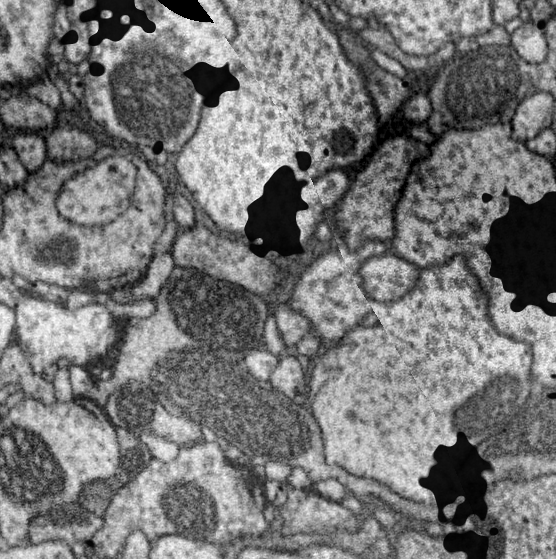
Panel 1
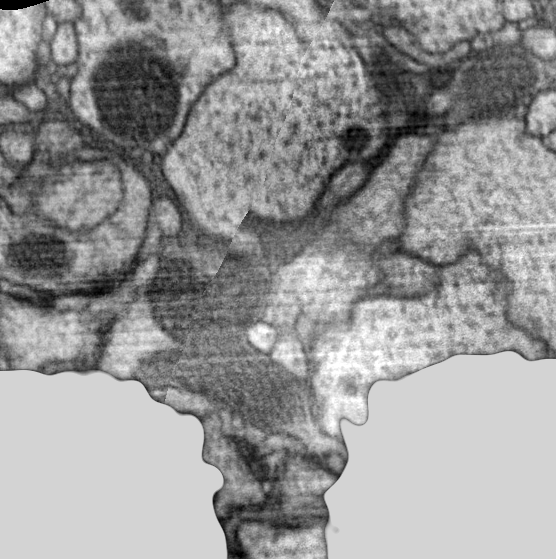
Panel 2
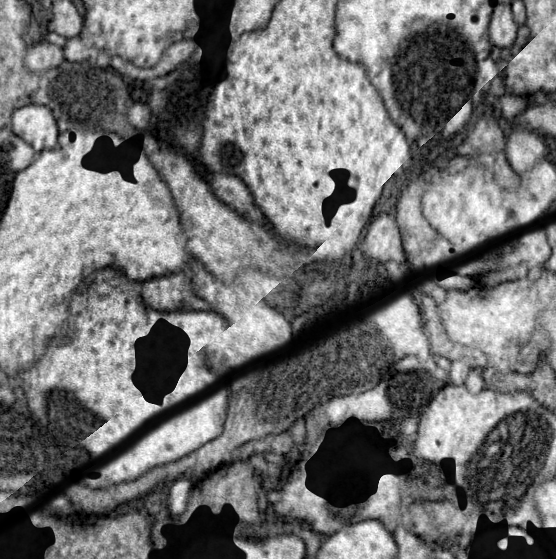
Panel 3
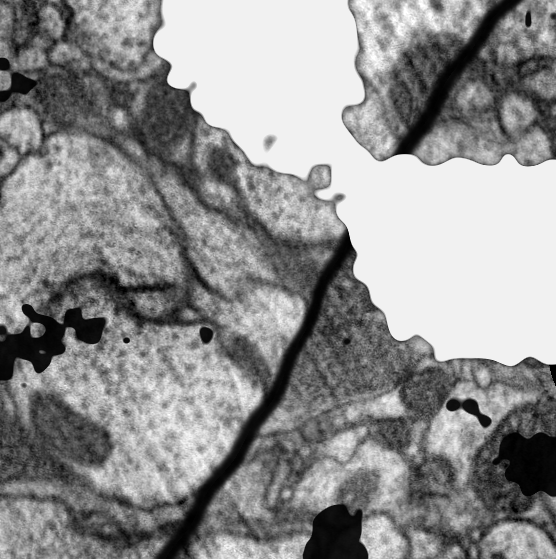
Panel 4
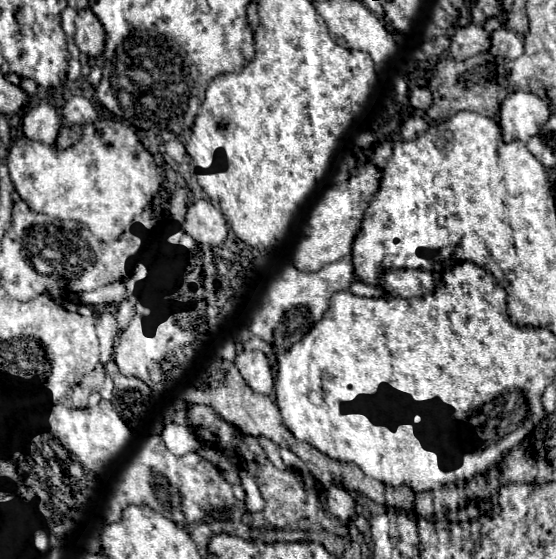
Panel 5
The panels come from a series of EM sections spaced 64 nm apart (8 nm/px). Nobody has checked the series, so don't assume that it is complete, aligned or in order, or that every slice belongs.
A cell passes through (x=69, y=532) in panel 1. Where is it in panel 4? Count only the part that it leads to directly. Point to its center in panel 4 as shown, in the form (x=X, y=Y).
(x=457, y=522)

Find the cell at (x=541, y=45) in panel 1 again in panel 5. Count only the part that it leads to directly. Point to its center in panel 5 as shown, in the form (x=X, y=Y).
(x=507, y=45)

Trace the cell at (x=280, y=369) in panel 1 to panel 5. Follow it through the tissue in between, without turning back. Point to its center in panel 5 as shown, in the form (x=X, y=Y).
(x=254, y=368)

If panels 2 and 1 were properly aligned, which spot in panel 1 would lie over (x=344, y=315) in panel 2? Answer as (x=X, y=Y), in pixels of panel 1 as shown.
(x=344, y=344)

